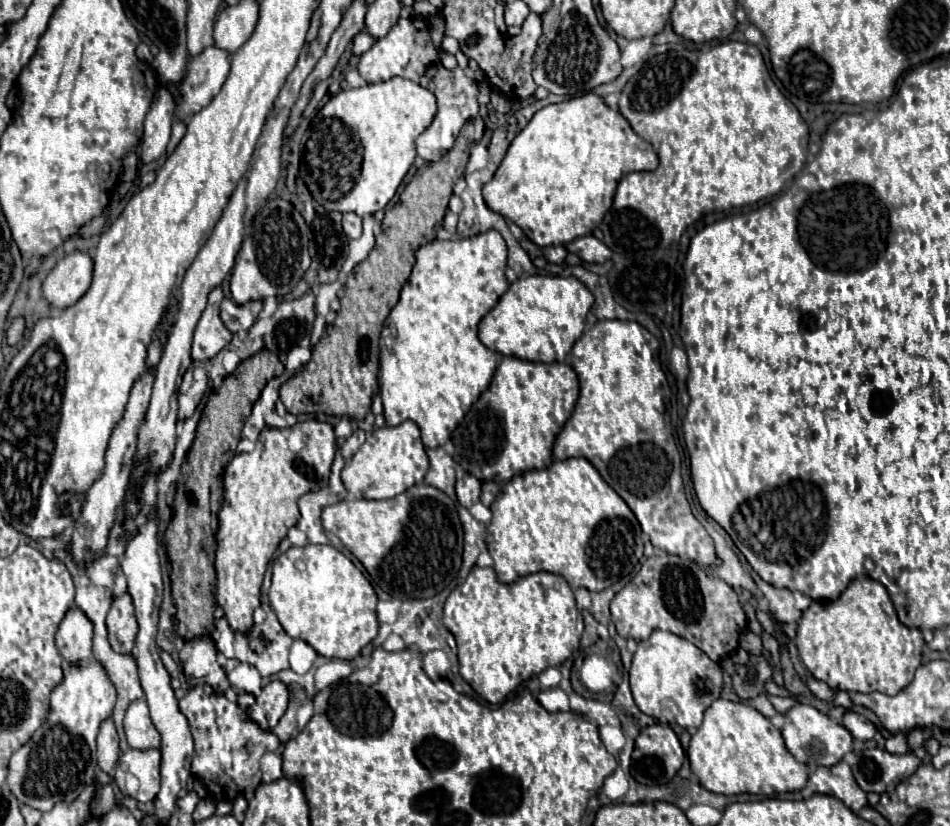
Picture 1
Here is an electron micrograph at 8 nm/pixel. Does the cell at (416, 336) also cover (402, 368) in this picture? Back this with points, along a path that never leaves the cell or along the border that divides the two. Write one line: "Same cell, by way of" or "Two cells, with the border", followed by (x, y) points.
Same cell, by way of (404, 355)

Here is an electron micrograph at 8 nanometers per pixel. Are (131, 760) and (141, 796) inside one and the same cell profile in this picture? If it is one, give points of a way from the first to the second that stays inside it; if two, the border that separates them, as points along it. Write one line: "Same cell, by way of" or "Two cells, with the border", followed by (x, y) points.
Same cell, by way of (150, 794)

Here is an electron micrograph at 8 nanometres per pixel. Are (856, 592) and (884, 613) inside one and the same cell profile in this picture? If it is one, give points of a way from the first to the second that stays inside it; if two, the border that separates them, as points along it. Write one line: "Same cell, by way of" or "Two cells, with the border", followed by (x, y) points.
Same cell, by way of (875, 613)

